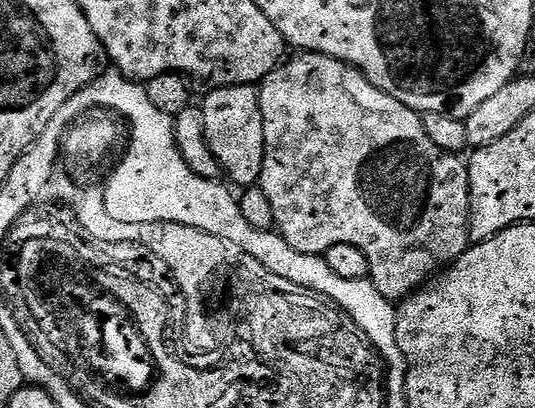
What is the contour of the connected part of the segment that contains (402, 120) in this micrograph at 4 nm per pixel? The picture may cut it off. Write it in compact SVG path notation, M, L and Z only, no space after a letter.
M299 51L291 55L289 59L273 68L258 88L258 97L260 98L260 118L264 118L264 166L262 167L262 179L260 187L264 190L264 194L268 198L268 203L272 206L272 214L274 215L274 228L278 235L284 238L284 242L288 242L288 246L292 246L292 250L300 250L300 254L312 254L313 256L322 256L332 246L356 246L356 250L360 250L364 254L364 258L368 258L368 270L370 271L369 280L376 286L376 290L380 290L380 294L384 294L384 298L391 302L401 302L410 295L411 292L417 292L423 284L427 283L435 274L442 271L443 268L451 265L454 261L459 260L465 254L467 248L470 247L472 241L470 239L470 169L467 161L461 155L453 152L445 152L440 150L440 146L434 145L428 139L428 133L424 131L424 122L422 116L415 112L413 108L404 106L404 102L400 102L396 98L392 98L390 92L380 90L376 85L368 79L364 73L354 67L353 64L346 63L345 60L337 60L331 56L325 56L322 52L303 52Z

